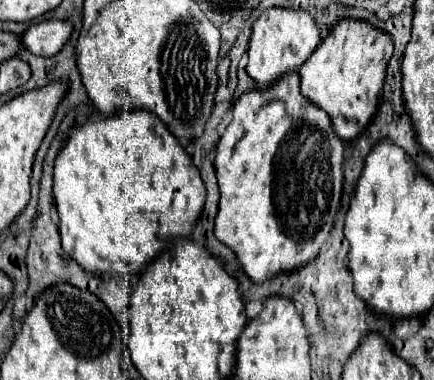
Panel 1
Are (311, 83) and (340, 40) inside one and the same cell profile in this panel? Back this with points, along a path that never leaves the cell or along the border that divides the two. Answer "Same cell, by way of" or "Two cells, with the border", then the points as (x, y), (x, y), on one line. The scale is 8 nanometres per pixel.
Same cell, by way of (321, 81)

